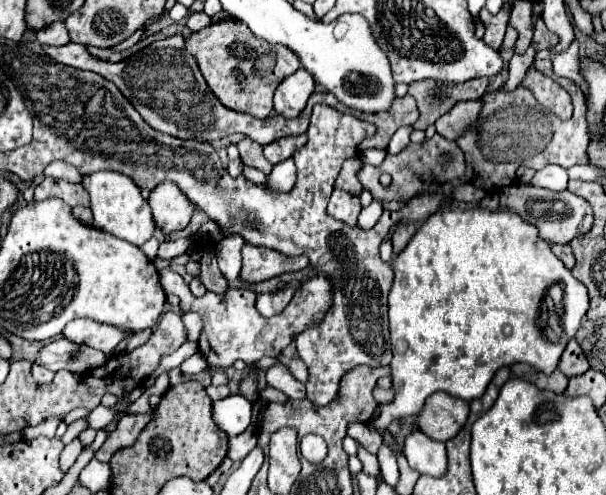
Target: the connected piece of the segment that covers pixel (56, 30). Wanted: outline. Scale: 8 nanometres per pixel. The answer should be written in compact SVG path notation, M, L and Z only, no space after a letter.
M53 23L37 33L37 41L41 45L65 45L69 43L69 33L65 29L65 23Z

